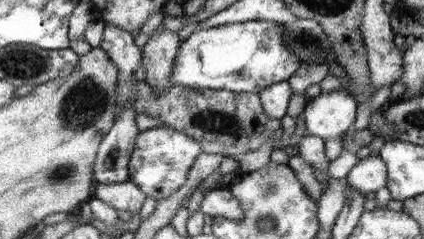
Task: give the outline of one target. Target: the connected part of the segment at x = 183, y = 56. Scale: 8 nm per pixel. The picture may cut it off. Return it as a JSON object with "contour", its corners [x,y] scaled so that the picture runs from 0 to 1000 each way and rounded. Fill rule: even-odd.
{"contour":[[[627,84],[465,121],[422,180],[410,247],[408,356],[611,393],[646,347],[679,339],[712,259],[672,188],[670,134],[667,96]]]}

